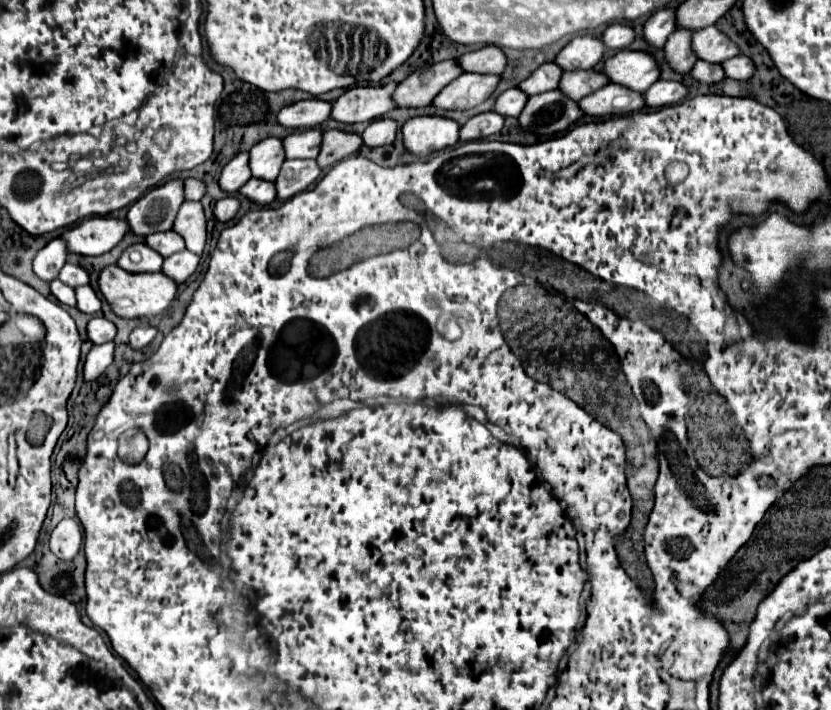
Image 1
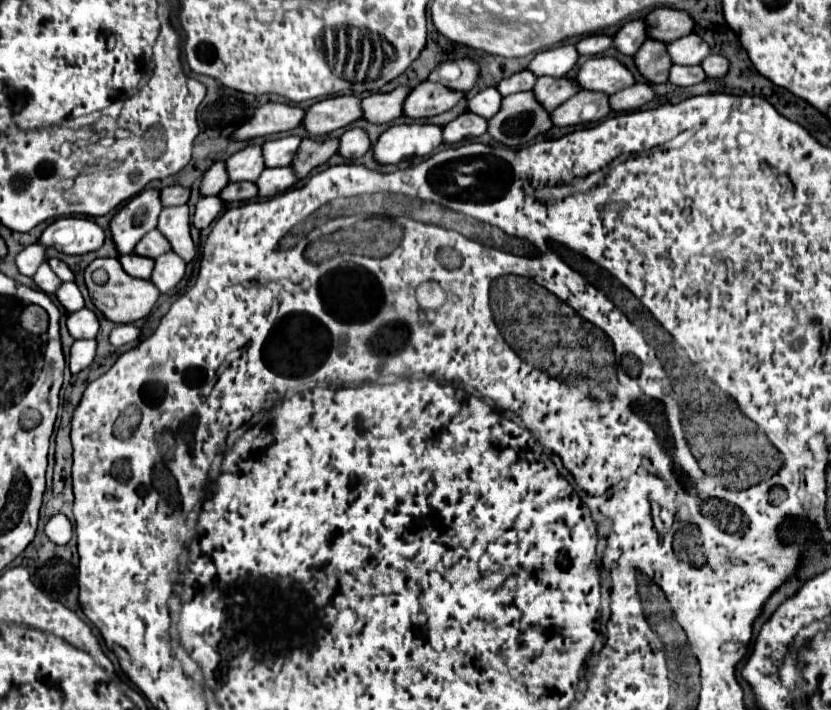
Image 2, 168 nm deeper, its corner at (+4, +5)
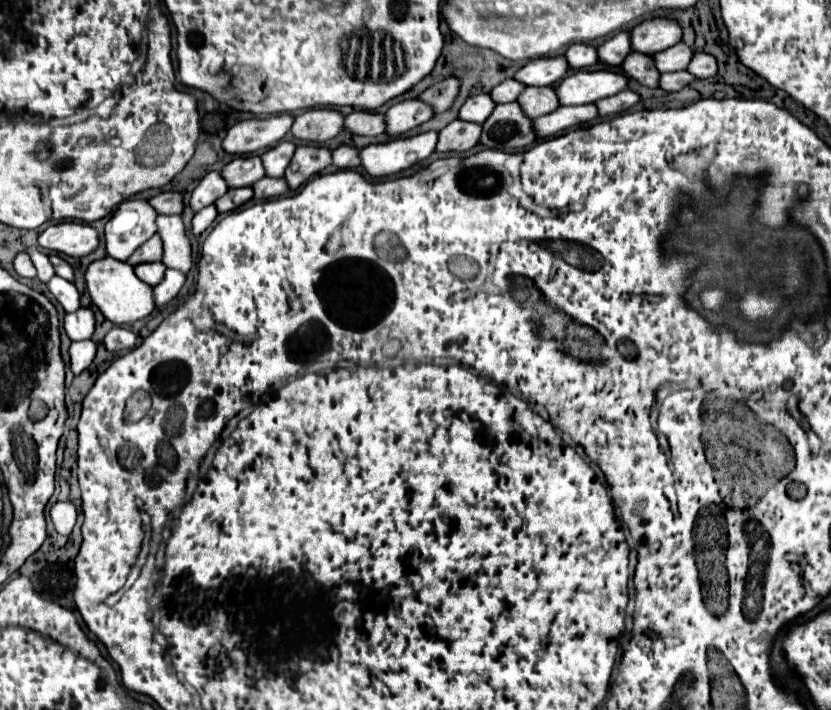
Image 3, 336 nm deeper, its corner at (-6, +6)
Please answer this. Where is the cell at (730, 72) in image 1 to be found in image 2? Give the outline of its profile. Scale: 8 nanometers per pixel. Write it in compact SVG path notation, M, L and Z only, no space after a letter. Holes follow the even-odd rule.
M713 53L713 55L703 59L701 67L705 69L707 77L725 77L727 71L729 71L729 59L725 59L723 55Z

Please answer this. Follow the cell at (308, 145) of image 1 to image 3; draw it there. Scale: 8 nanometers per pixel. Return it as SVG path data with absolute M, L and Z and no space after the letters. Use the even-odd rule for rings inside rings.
M279 142L275 148L269 148L261 154L261 162L265 168L265 176L269 178L281 178L285 168L291 162L291 156L295 152L295 144L291 142Z

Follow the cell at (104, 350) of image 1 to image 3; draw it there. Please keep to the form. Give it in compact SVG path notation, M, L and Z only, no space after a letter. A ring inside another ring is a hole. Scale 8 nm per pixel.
M81 340L81 342L73 342L69 348L69 366L71 372L77 376L81 374L95 358L95 342L91 340Z

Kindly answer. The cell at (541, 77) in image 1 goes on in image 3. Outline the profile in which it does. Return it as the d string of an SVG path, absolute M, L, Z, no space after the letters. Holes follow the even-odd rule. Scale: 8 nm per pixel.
M513 78L499 82L493 90L491 90L491 98L495 104L507 104L507 102L515 102L517 96L521 94L525 86L521 86L521 82L515 82Z

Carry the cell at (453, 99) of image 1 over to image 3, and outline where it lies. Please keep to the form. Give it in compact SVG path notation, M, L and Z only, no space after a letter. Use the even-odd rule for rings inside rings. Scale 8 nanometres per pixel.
M403 100L385 112L385 134L401 136L411 128L427 122L431 116L433 110L421 100Z

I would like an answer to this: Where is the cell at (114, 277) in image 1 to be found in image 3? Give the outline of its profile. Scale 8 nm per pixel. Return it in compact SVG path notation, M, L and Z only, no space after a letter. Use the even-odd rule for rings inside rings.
M113 258L95 260L95 262L89 264L85 280L87 280L87 290L89 290L93 304L113 324L133 324L133 322L145 318L145 316L149 316L155 310L153 290L147 284L143 284L135 276L133 268L125 262L119 262L119 260L113 260Z

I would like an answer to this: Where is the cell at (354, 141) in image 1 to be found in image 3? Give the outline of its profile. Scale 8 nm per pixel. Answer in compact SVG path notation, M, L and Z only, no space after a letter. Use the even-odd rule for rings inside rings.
M299 146L285 170L285 180L291 190L297 190L311 176L319 174L331 164L331 152L321 146Z

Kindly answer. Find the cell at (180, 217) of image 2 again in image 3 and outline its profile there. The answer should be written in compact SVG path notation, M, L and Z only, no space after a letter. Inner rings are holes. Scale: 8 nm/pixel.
M157 216L157 234L163 240L161 262L167 268L177 268L179 272L187 274L191 268L191 244L185 236L181 216Z

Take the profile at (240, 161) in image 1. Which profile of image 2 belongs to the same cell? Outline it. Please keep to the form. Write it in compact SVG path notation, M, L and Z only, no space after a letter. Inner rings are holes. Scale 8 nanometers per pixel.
M217 161L203 175L203 179L201 179L201 193L203 195L219 195L227 183L229 183L229 177L227 177L225 161Z

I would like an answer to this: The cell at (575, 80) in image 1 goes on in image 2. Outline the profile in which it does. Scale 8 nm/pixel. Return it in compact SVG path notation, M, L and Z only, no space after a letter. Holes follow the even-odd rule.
M539 77L535 87L533 87L533 93L535 93L537 101L547 111L553 111L555 107L565 103L569 97L573 97L579 91L579 87L573 81L575 79L571 79L571 77L563 77L563 79L557 79L557 77Z

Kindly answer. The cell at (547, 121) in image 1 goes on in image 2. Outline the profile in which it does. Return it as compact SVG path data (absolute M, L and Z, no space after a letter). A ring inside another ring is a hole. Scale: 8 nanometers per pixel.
M515 93L503 97L501 111L489 119L489 133L495 141L507 147L523 147L539 133L553 127L549 111L535 101L535 93Z

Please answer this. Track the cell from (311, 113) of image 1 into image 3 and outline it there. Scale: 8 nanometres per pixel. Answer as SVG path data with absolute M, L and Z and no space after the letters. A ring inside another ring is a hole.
M273 114L237 122L227 130L223 140L223 150L233 156L255 154L275 146L291 128L293 116L289 114Z

